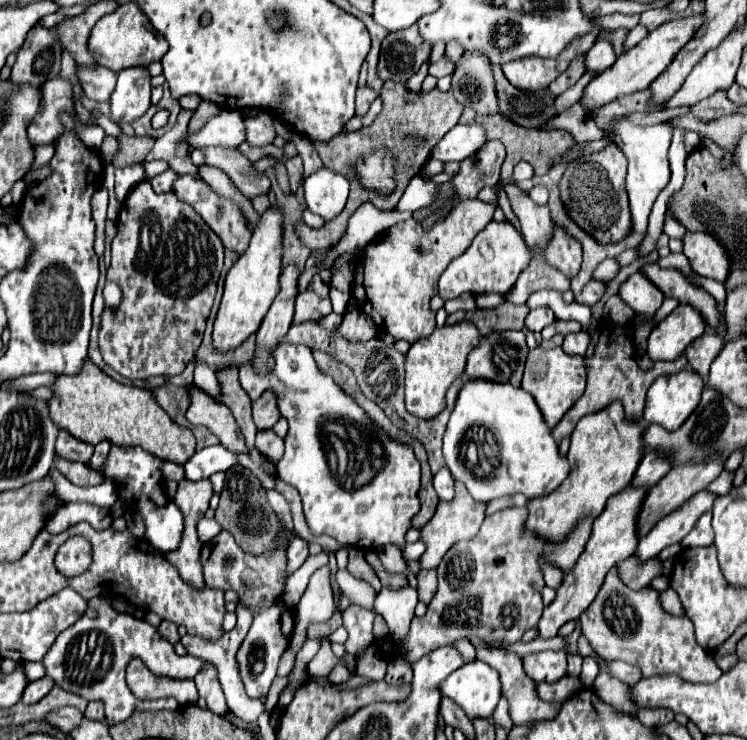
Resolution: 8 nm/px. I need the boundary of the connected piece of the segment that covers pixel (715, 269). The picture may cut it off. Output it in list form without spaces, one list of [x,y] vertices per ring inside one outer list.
[[[687,232],[683,244],[683,254],[691,260],[695,272],[725,282],[729,274],[729,256],[711,236],[703,232]]]

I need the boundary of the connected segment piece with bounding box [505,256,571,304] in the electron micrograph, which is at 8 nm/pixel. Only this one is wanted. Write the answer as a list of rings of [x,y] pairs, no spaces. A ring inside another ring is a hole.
[[[535,256],[531,264],[521,272],[519,280],[515,282],[515,288],[505,296],[505,300],[513,304],[525,304],[529,294],[537,290],[557,290],[567,292],[571,288],[569,280],[555,268],[551,268],[543,258]]]

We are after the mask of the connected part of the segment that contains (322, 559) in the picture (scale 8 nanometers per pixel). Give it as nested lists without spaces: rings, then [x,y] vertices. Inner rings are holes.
[[[321,550],[319,554],[311,554],[307,560],[305,560],[305,564],[299,568],[299,570],[295,570],[291,576],[289,576],[289,580],[287,580],[287,584],[285,584],[285,596],[287,596],[287,604],[289,606],[297,606],[297,602],[299,602],[299,598],[303,596],[303,592],[305,592],[305,588],[307,588],[307,582],[309,582],[309,578],[311,578],[311,574],[317,570],[317,568],[321,568],[321,566],[327,566],[327,562],[329,562],[329,552],[327,550]]]

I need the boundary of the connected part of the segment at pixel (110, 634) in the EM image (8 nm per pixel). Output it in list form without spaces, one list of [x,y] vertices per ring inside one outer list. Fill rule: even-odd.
[[[93,598],[91,608],[97,612],[95,618],[87,614],[79,618],[71,628],[65,628],[57,638],[55,644],[43,656],[43,666],[47,676],[67,692],[79,694],[87,700],[101,700],[105,704],[105,720],[107,724],[119,724],[127,720],[135,710],[149,712],[149,710],[175,710],[179,702],[175,698],[159,698],[159,700],[139,700],[133,696],[125,682],[125,666],[131,656],[139,656],[147,668],[157,676],[171,676],[171,678],[193,678],[203,660],[195,656],[177,656],[173,644],[157,634],[157,628],[151,626],[143,618],[135,618],[131,614],[115,612],[107,598]]]

